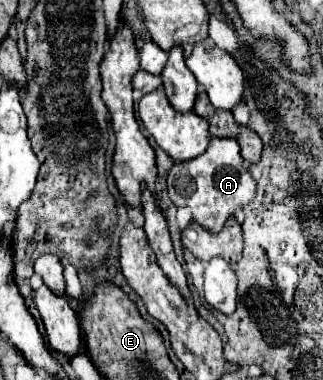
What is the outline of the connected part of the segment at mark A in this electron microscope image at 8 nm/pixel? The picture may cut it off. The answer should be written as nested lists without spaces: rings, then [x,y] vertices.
[[[212,138],[204,154],[178,162],[168,174],[168,194],[176,206],[188,206],[192,216],[204,228],[218,232],[222,224],[236,212],[236,208],[246,206],[256,192],[256,182],[244,166],[240,156],[240,146],[230,138]]]

